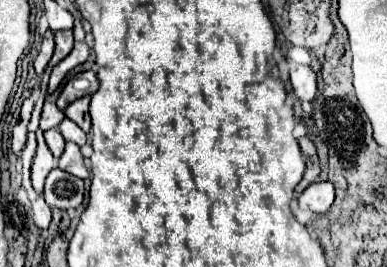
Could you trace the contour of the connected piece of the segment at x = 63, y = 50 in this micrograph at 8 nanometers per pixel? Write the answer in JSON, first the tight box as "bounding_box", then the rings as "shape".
{"bounding_box":[46,31,74,73],"shape":[[[58,31],[54,33],[56,35],[56,49],[54,49],[54,55],[46,67],[46,73],[54,69],[54,65],[58,65],[74,47],[74,37],[72,37],[72,31]]]}

